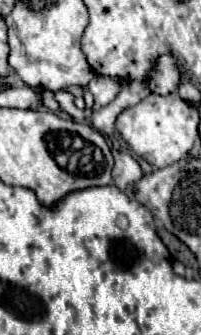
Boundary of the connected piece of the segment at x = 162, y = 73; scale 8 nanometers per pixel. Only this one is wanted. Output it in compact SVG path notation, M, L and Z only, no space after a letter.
M161 54L155 62L155 70L149 78L149 86L157 94L175 92L179 84L179 68L171 54Z

